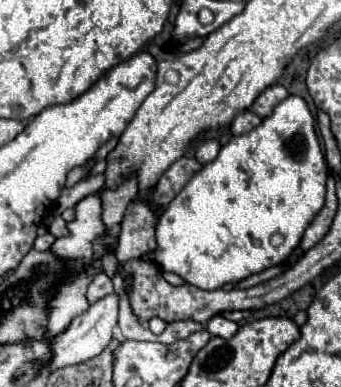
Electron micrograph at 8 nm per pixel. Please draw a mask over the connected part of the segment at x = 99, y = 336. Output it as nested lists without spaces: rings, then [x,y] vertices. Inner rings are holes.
[[[108,294],[104,298],[100,298],[98,302],[94,302],[88,312],[76,316],[70,324],[70,328],[66,332],[62,332],[58,338],[52,340],[50,348],[52,348],[52,360],[50,360],[50,366],[46,370],[58,370],[58,368],[64,368],[64,366],[70,366],[70,364],[80,364],[80,362],[86,362],[94,356],[98,356],[112,340],[112,330],[118,322],[118,294]]]

